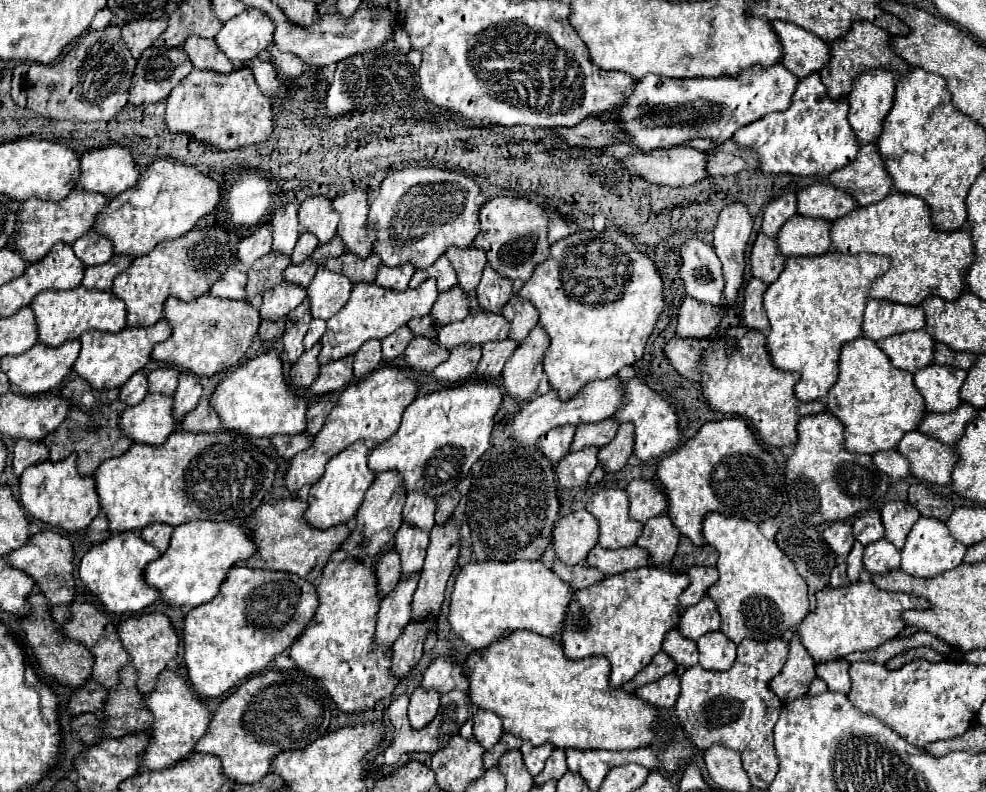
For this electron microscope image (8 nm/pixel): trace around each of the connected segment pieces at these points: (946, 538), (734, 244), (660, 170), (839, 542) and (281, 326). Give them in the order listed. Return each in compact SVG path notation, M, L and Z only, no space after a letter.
M921 516L913 524L913 528L907 536L905 548L901 550L901 570L907 572L909 576L915 576L915 578L933 578L937 574L957 568L963 562L965 552L967 552L967 548L951 536L945 522Z
M743 204L727 206L717 220L713 230L713 248L723 262L723 278L725 278L725 304L729 308L735 306L739 288L743 284L745 272L745 250L751 236L751 216Z
M673 146L651 154L635 154L623 160L631 172L665 186L691 186L707 178L707 154L695 148Z
M833 522L831 526L827 526L823 530L823 538L827 540L827 544L833 548L835 554L847 556L853 548L853 532L851 532L851 524L847 522Z
M285 318L279 320L263 320L261 328L259 328L259 338L261 340L275 340L281 338L285 330Z

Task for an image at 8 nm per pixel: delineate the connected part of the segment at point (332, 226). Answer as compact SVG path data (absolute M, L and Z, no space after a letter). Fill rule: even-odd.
M311 196L305 198L299 212L301 228L307 232L313 232L319 242L327 242L335 236L339 214L333 210L331 200L325 196Z

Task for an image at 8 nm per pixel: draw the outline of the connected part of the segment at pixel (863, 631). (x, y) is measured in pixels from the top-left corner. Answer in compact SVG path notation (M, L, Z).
M871 580L855 582L843 588L825 588L817 594L815 612L807 614L807 618L797 626L797 634L807 652L817 664L821 664L843 658L857 650L873 650L895 638L905 628L901 614L913 608L927 610L931 604L925 598L915 598L913 594L881 590Z

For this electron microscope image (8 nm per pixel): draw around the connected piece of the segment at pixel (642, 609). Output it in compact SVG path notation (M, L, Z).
M637 568L577 590L561 632L565 656L571 660L605 656L611 660L611 686L627 684L661 650L665 634L679 626L679 596L687 586L687 574L673 574L665 568Z

